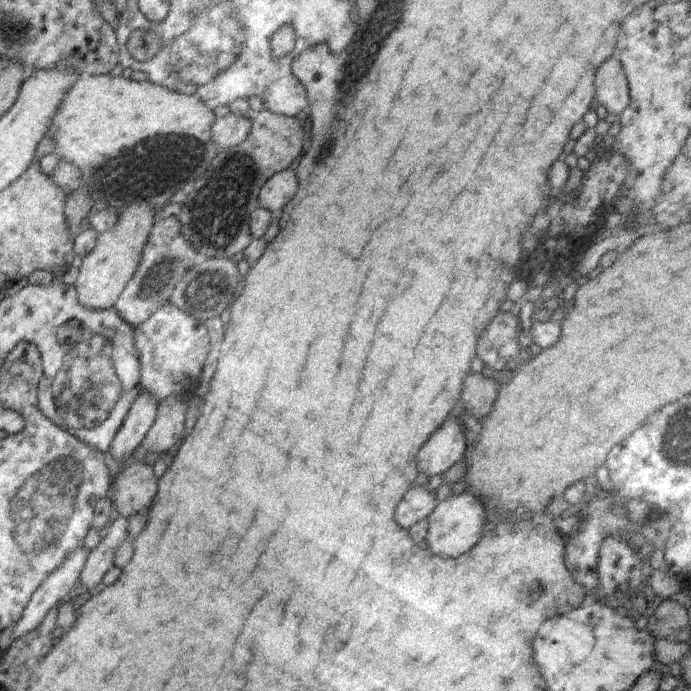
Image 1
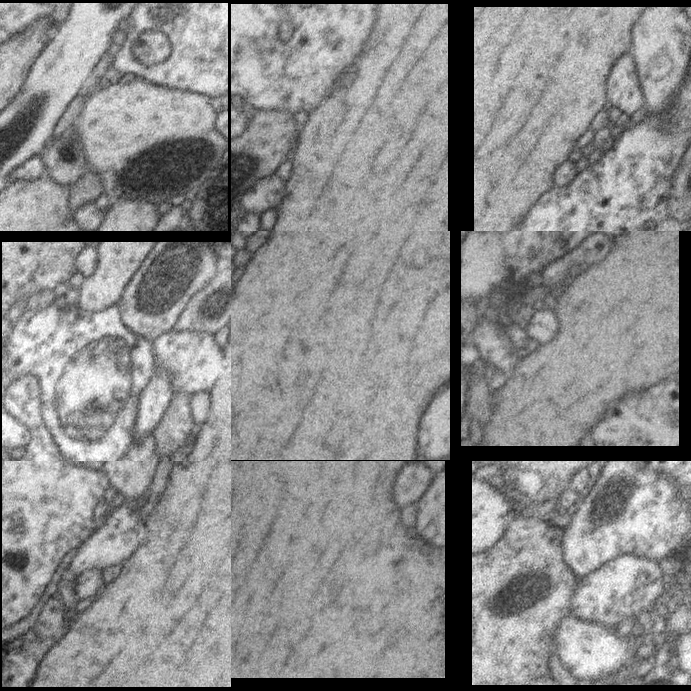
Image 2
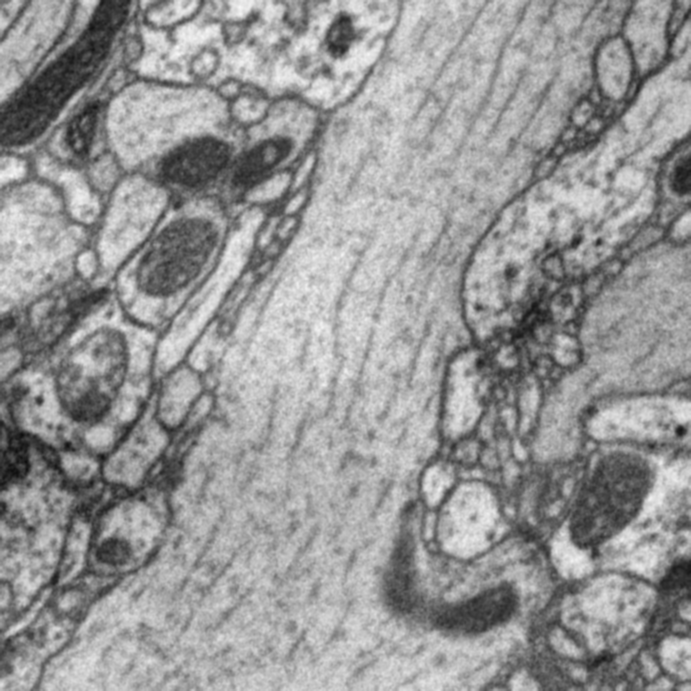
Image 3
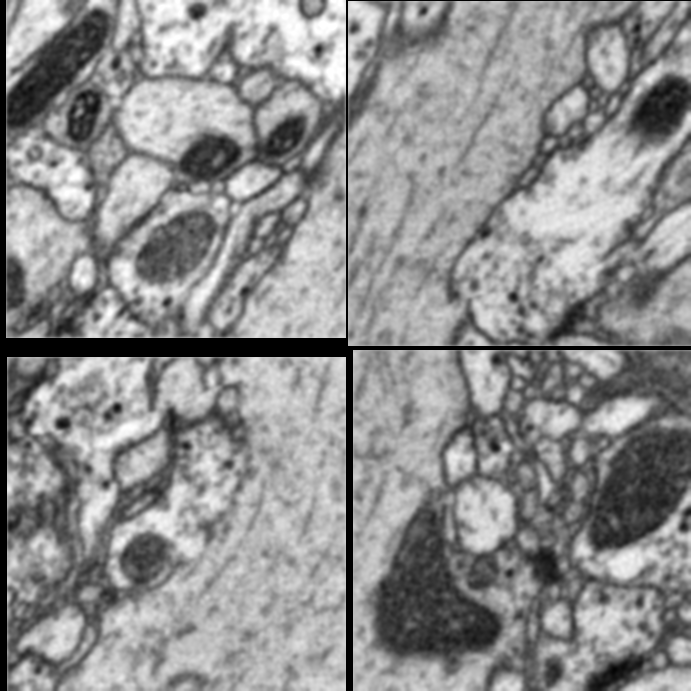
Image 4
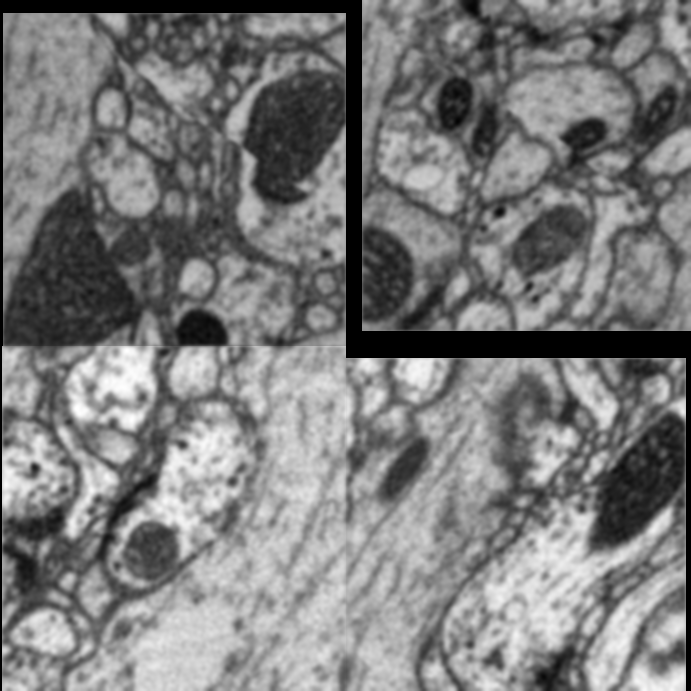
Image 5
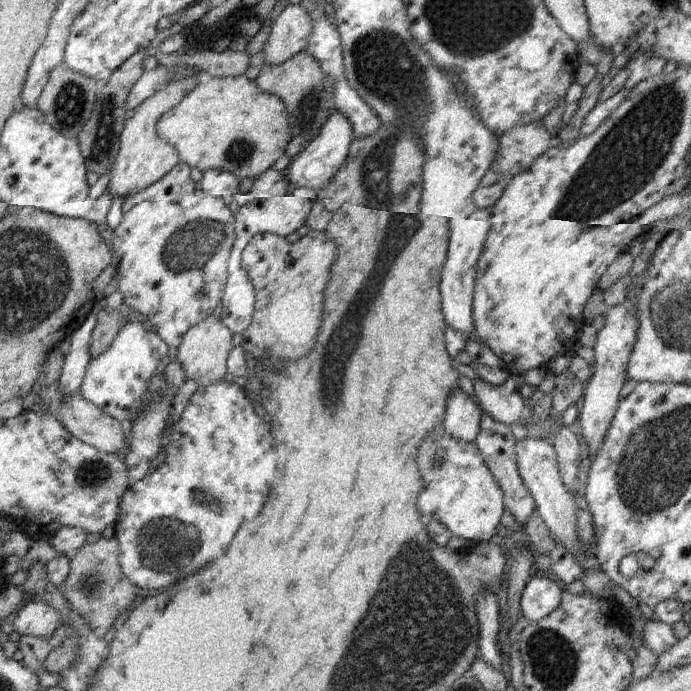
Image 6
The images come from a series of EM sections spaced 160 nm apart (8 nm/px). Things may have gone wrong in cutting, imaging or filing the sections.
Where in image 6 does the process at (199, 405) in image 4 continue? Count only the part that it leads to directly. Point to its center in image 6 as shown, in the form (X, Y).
(204, 352)

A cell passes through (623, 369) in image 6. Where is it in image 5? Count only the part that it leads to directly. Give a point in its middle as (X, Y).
(605, 667)

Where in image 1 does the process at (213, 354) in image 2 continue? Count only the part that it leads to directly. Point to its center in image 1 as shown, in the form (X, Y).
(173, 348)

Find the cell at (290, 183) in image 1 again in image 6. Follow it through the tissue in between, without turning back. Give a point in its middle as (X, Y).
(219, 186)

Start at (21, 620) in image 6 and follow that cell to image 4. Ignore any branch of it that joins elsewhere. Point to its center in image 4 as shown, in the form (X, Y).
(58, 637)

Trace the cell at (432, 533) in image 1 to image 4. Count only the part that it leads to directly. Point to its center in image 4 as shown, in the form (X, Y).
(485, 511)

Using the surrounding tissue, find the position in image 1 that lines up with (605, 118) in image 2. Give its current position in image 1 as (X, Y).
(592, 112)

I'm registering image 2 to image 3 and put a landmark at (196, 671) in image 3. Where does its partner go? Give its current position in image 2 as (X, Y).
(198, 667)

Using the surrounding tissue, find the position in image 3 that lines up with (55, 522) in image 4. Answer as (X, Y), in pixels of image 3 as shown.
(39, 513)

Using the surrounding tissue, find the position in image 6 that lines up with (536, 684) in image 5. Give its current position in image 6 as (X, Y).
(563, 332)

